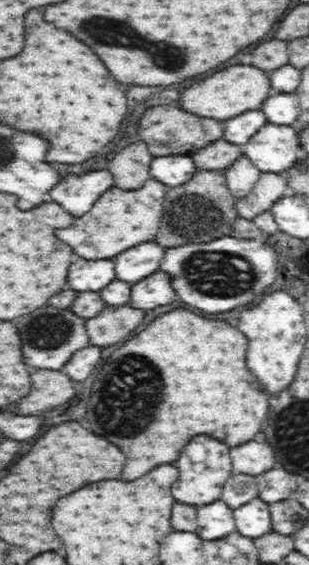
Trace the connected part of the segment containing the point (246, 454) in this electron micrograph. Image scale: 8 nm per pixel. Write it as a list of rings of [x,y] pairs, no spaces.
[[[257,441],[231,447],[231,459],[233,459],[233,473],[259,475],[273,468],[273,465],[277,467],[273,449],[267,443],[257,443]]]

